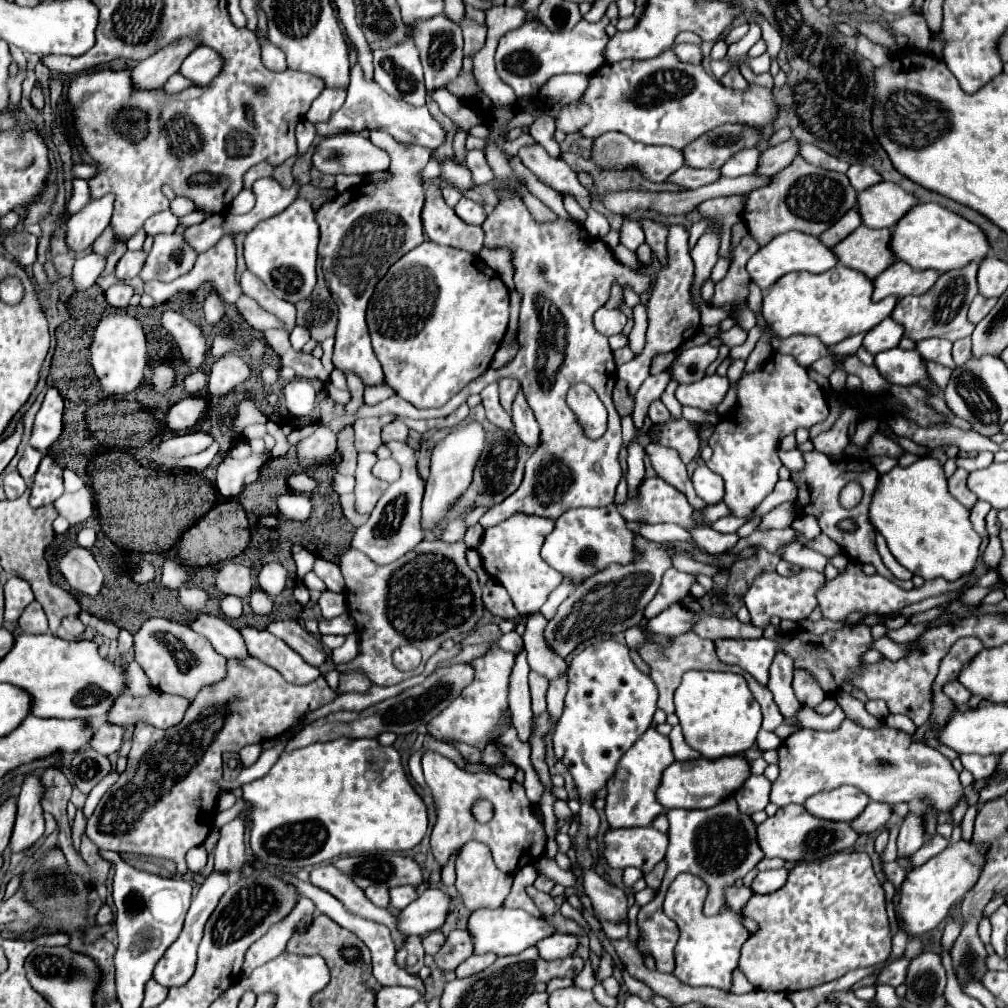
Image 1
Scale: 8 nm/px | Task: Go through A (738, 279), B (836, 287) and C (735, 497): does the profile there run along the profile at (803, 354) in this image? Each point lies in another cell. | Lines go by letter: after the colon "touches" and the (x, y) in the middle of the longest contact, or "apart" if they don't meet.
A: apart
B: touches (811, 335)
C: touches (793, 357)

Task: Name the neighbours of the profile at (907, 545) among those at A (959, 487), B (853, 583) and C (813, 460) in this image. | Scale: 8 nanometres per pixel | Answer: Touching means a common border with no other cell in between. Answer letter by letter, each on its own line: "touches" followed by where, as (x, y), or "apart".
A: touches (954, 497)
B: touches (946, 579)
C: touches (870, 502)

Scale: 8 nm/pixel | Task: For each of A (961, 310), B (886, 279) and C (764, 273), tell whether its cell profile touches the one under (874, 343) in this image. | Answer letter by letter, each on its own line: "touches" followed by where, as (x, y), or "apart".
A: touches (899, 323)
B: apart
C: apart

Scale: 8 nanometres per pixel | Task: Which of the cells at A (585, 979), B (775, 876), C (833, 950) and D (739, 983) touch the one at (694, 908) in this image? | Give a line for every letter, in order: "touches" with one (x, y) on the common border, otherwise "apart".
A: apart
B: apart
C: touches (741, 949)
D: touches (731, 979)

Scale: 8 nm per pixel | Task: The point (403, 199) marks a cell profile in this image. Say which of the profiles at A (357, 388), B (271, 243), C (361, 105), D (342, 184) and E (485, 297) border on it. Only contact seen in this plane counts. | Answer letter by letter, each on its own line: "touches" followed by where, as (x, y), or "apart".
A: touches (356, 375)
B: touches (318, 233)
C: touches (400, 142)
D: touches (351, 188)
E: touches (367, 306)

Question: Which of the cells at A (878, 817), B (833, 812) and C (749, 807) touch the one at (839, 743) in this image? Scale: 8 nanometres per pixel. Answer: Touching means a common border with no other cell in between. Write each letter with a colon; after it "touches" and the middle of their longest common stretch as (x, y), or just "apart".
A: touches (881, 802)
B: touches (837, 787)
C: touches (769, 792)

